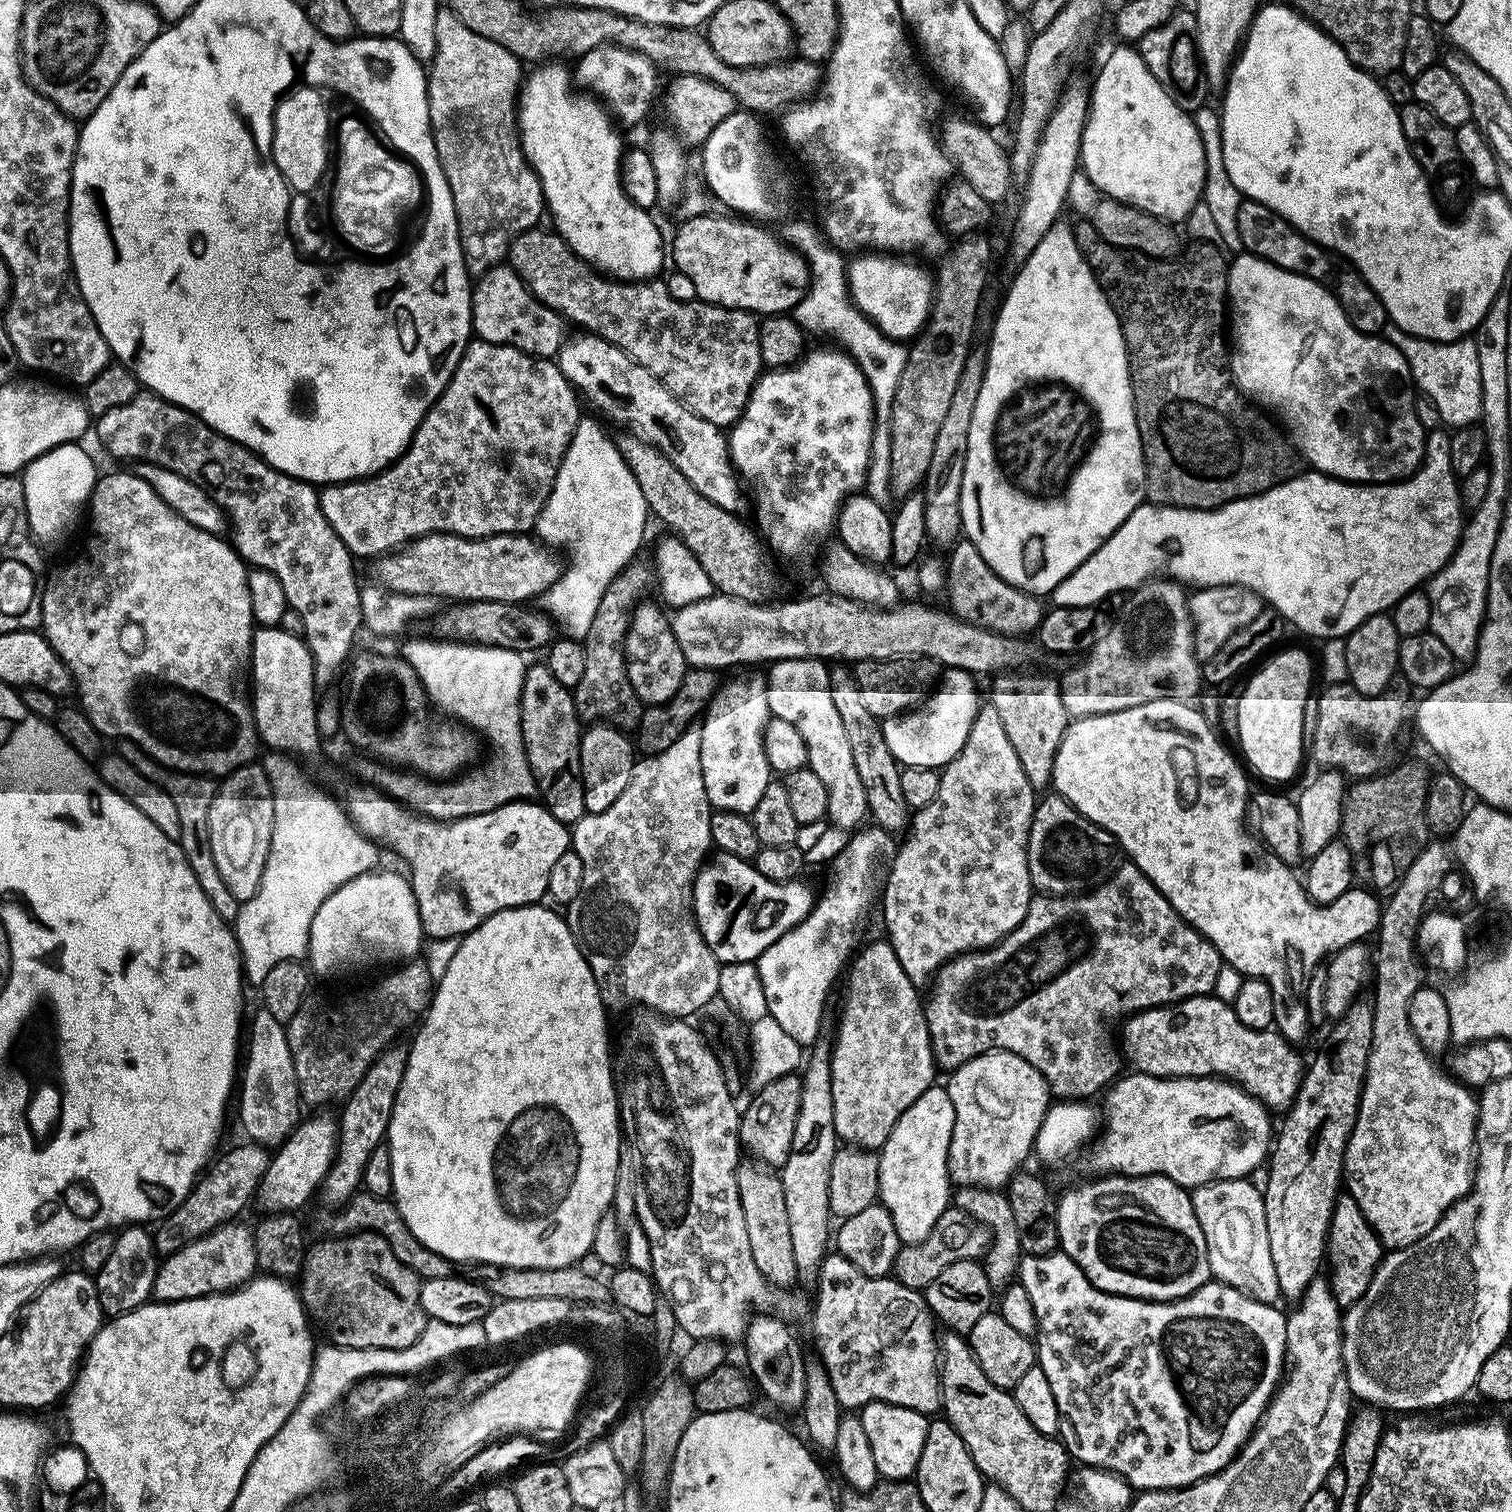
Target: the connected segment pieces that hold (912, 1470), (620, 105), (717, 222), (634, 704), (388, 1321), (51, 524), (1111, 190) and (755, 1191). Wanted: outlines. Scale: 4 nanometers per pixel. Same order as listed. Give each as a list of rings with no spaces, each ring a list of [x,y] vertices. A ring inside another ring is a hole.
[[[871,1400],[859,1409],[862,1430],[870,1441],[870,1451],[874,1454],[874,1466],[878,1466],[884,1480],[906,1480],[916,1475],[918,1458],[922,1458],[922,1446],[926,1446],[926,1430],[930,1420],[918,1410],[906,1406],[887,1404],[881,1400]]]
[[[603,44],[579,57],[575,64],[575,83],[581,89],[599,97],[621,125],[643,122],[644,115],[652,108],[658,72],[657,64],[646,58],[646,54],[638,54],[629,48],[620,48],[617,44]]]
[[[712,216],[687,217],[676,232],[670,248],[675,271],[694,282],[703,303],[737,308],[761,317],[788,314],[808,293],[810,273],[804,255],[789,246],[779,235],[759,228],[759,223],[744,218]]]
[[[637,558],[625,566],[606,586],[602,602],[598,602],[598,611],[594,613],[594,622],[583,636],[586,663],[581,680],[572,692],[576,703],[576,712],[584,722],[611,722],[621,730],[639,729],[640,719],[644,717],[645,705],[641,703],[634,686],[628,677],[628,659],[624,653],[627,642],[629,619],[634,606],[645,599],[648,587],[654,584],[654,568],[643,558]]]
[[[354,1232],[350,1236],[334,1236],[323,1238],[316,1244],[318,1257],[312,1250],[305,1251],[304,1263],[300,1266],[298,1291],[304,1311],[309,1317],[320,1323],[320,1328],[329,1336],[327,1338],[338,1347],[385,1348],[386,1350],[402,1350],[414,1342],[422,1334],[426,1317],[420,1305],[420,1277],[414,1274],[398,1258],[394,1258],[394,1250],[386,1246],[386,1238],[373,1232]]]
[[[79,443],[63,444],[42,453],[25,465],[21,480],[23,498],[26,502],[29,533],[37,543],[54,544],[76,522],[91,499],[98,471],[91,456]]]
[[[1120,46],[1124,48],[1116,48],[1104,60],[1104,65],[1100,68],[1100,74],[1096,78],[1096,85],[1090,88],[1090,103],[1088,105],[1088,121],[1084,127],[1082,134],[1082,142],[1080,143],[1080,163],[1083,175],[1090,178],[1090,182],[1095,188],[1101,192],[1109,200],[1120,200],[1124,204],[1133,204],[1138,210],[1149,212],[1150,215],[1158,217],[1160,220],[1169,222],[1187,221],[1188,216],[1194,210],[1196,204],[1201,203],[1204,194],[1204,178],[1206,176],[1206,160],[1203,156],[1202,138],[1195,128],[1193,117],[1189,113],[1184,112],[1174,102],[1174,98],[1170,98],[1170,94],[1166,94],[1166,90],[1158,82],[1158,78],[1154,78],[1154,74],[1150,74],[1150,70],[1146,66],[1146,62],[1140,56],[1139,51],[1132,46]]]
[[[744,1158],[736,1168],[736,1181],[742,1202],[742,1218],[746,1218],[746,1238],[750,1238],[750,1254],[754,1254],[754,1266],[758,1266],[762,1278],[766,1278],[770,1284],[775,1284],[781,1290],[791,1289],[791,1284],[797,1283],[798,1277],[794,1262],[794,1245],[790,1239],[790,1221],[786,1215],[786,1197],[782,1194],[779,1171],[765,1160]]]

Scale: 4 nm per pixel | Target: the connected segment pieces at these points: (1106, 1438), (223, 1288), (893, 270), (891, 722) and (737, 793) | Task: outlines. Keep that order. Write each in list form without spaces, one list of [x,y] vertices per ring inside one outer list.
[[[1057,1250],[1057,1251],[1054,1251],[1054,1252],[1050,1252],[1050,1253],[1048,1253],[1048,1255],[1047,1255],[1047,1256],[1026,1256],[1026,1255],[1021,1255],[1021,1258],[1020,1258],[1020,1267],[1019,1267],[1019,1269],[1018,1269],[1018,1282],[1019,1282],[1019,1284],[1021,1284],[1021,1286],[1023,1286],[1023,1287],[1024,1287],[1024,1289],[1025,1289],[1025,1290],[1026,1290],[1026,1294],[1030,1294],[1030,1302],[1031,1302],[1031,1303],[1032,1303],[1032,1305],[1033,1305],[1033,1306],[1034,1306],[1034,1314],[1035,1314],[1035,1315],[1036,1315],[1036,1335],[1035,1335],[1035,1337],[1034,1337],[1034,1343],[1035,1343],[1035,1345],[1036,1345],[1036,1358],[1037,1358],[1037,1361],[1038,1361],[1038,1366],[1039,1366],[1039,1367],[1040,1367],[1040,1369],[1041,1369],[1041,1370],[1042,1370],[1042,1374],[1046,1374],[1046,1378],[1047,1378],[1047,1380],[1049,1380],[1049,1381],[1050,1381],[1050,1390],[1051,1390],[1051,1391],[1052,1391],[1052,1393],[1054,1393],[1054,1402],[1058,1402],[1058,1414],[1059,1414],[1059,1415],[1060,1415],[1060,1430],[1059,1430],[1059,1433],[1058,1433],[1058,1436],[1059,1436],[1059,1439],[1060,1439],[1060,1440],[1061,1440],[1061,1441],[1062,1441],[1062,1443],[1063,1443],[1063,1445],[1064,1445],[1064,1447],[1065,1447],[1065,1448],[1067,1448],[1067,1449],[1068,1449],[1068,1455],[1069,1455],[1069,1457],[1071,1457],[1071,1459],[1072,1459],[1072,1460],[1073,1460],[1073,1461],[1076,1461],[1076,1460],[1081,1460],[1081,1461],[1080,1461],[1080,1462],[1079,1462],[1079,1463],[1080,1463],[1080,1464],[1081,1464],[1081,1465],[1084,1465],[1084,1466],[1087,1466],[1087,1467],[1089,1467],[1089,1468],[1107,1468],[1107,1469],[1108,1469],[1108,1471],[1109,1471],[1109,1472],[1114,1472],[1114,1473],[1116,1473],[1116,1475],[1117,1475],[1117,1476],[1119,1476],[1119,1477],[1120,1477],[1120,1479],[1122,1479],[1122,1480],[1124,1480],[1124,1481],[1126,1481],[1126,1483],[1128,1483],[1128,1485],[1129,1485],[1129,1486],[1131,1486],[1131,1487],[1132,1487],[1132,1488],[1133,1488],[1133,1489],[1135,1489],[1135,1488],[1136,1488],[1136,1490],[1151,1490],[1151,1489],[1153,1489],[1153,1488],[1184,1488],[1184,1487],[1186,1487],[1186,1486],[1187,1486],[1187,1485],[1188,1485],[1188,1484],[1193,1484],[1193,1483],[1194,1483],[1194,1482],[1198,1482],[1198,1481],[1199,1481],[1199,1480],[1205,1480],[1205,1478],[1207,1478],[1207,1477],[1208,1477],[1208,1476],[1212,1476],[1212,1475],[1214,1475],[1214,1473],[1216,1473],[1216,1472],[1220,1472],[1220,1471],[1221,1471],[1221,1470],[1223,1470],[1223,1468],[1225,1468],[1225,1466],[1226,1466],[1226,1465],[1228,1465],[1228,1463],[1229,1463],[1229,1462],[1230,1462],[1230,1461],[1232,1461],[1232,1460],[1233,1460],[1233,1458],[1234,1458],[1234,1457],[1235,1457],[1235,1456],[1236,1456],[1236,1454],[1237,1454],[1237,1452],[1239,1452],[1239,1451],[1240,1451],[1240,1449],[1241,1449],[1241,1448],[1243,1448],[1243,1446],[1244,1446],[1244,1444],[1245,1444],[1245,1442],[1247,1442],[1247,1441],[1248,1441],[1248,1438],[1249,1438],[1249,1436],[1251,1436],[1251,1434],[1252,1434],[1252,1431],[1254,1431],[1254,1429],[1256,1429],[1256,1426],[1257,1426],[1257,1424],[1259,1424],[1259,1423],[1260,1423],[1260,1419],[1261,1419],[1261,1418],[1262,1418],[1262,1417],[1264,1417],[1264,1411],[1265,1411],[1265,1410],[1267,1410],[1267,1408],[1268,1408],[1268,1403],[1269,1403],[1269,1402],[1270,1402],[1270,1401],[1272,1401],[1272,1396],[1273,1396],[1273,1394],[1274,1394],[1274,1393],[1275,1393],[1275,1392],[1276,1392],[1276,1389],[1277,1389],[1277,1387],[1278,1387],[1278,1385],[1279,1385],[1279,1384],[1280,1384],[1280,1383],[1281,1383],[1281,1380],[1282,1380],[1282,1377],[1283,1377],[1283,1376],[1284,1376],[1284,1375],[1285,1375],[1285,1372],[1286,1372],[1286,1353],[1287,1353],[1287,1351],[1288,1351],[1288,1347],[1287,1347],[1287,1346],[1286,1346],[1286,1326],[1287,1326],[1287,1325],[1288,1325],[1288,1318],[1287,1318],[1287,1315],[1285,1315],[1285,1313],[1284,1313],[1284,1312],[1283,1312],[1283,1311],[1282,1311],[1282,1312],[1281,1312],[1281,1313],[1280,1313],[1280,1312],[1279,1312],[1279,1310],[1278,1310],[1278,1309],[1279,1309],[1279,1307],[1277,1307],[1277,1305],[1276,1305],[1276,1304],[1263,1304],[1263,1303],[1262,1303],[1262,1302],[1258,1302],[1258,1301],[1257,1301],[1257,1300],[1256,1300],[1256,1299],[1255,1299],[1255,1298],[1253,1298],[1253,1297],[1252,1297],[1252,1296],[1248,1296],[1248,1295],[1247,1295],[1247,1294],[1246,1294],[1246,1293],[1245,1293],[1245,1292],[1239,1292],[1239,1291],[1238,1291],[1238,1289],[1236,1289],[1236,1288],[1231,1288],[1231,1286],[1230,1286],[1230,1285],[1229,1285],[1229,1284],[1222,1284],[1222,1283],[1219,1283],[1219,1282],[1209,1282],[1209,1283],[1207,1283],[1207,1284],[1204,1284],[1204,1285],[1203,1285],[1203,1286],[1202,1286],[1202,1287],[1200,1287],[1200,1288],[1199,1288],[1199,1289],[1198,1289],[1198,1290],[1194,1290],[1194,1291],[1193,1291],[1193,1292],[1192,1292],[1192,1293],[1191,1293],[1191,1294],[1190,1294],[1190,1295],[1189,1295],[1189,1296],[1183,1296],[1183,1297],[1182,1297],[1182,1298],[1181,1298],[1181,1300],[1136,1300],[1136,1299],[1135,1299],[1135,1298],[1133,1298],[1133,1297],[1132,1297],[1132,1296],[1115,1296],[1115,1295],[1114,1295],[1114,1294],[1110,1294],[1110,1293],[1109,1293],[1109,1292],[1103,1292],[1103,1291],[1102,1291],[1102,1290],[1098,1290],[1098,1289],[1097,1289],[1097,1288],[1095,1288],[1095,1286],[1094,1286],[1094,1285],[1093,1285],[1093,1284],[1091,1284],[1091,1282],[1089,1282],[1089,1281],[1088,1281],[1088,1279],[1087,1279],[1087,1278],[1086,1278],[1086,1274],[1085,1274],[1085,1273],[1084,1273],[1084,1271],[1082,1271],[1082,1269],[1080,1269],[1080,1268],[1079,1268],[1079,1267],[1078,1267],[1078,1265],[1077,1265],[1077,1264],[1075,1264],[1075,1262],[1074,1262],[1074,1261],[1073,1261],[1073,1260],[1071,1260],[1071,1259],[1070,1259],[1070,1258],[1069,1258],[1069,1256],[1065,1256],[1065,1255],[1064,1255],[1064,1253],[1063,1253],[1063,1251],[1060,1251],[1060,1250]]]
[[[229,1222],[202,1238],[174,1250],[159,1261],[151,1299],[161,1304],[182,1302],[218,1292],[231,1292],[257,1275],[253,1229],[241,1222]]]
[[[872,250],[867,254],[856,254],[847,265],[848,269],[848,295],[852,297],[852,303],[860,312],[869,316],[875,324],[884,331],[884,335],[906,342],[915,339],[921,328],[928,320],[929,310],[932,308],[934,295],[934,276],[927,272],[920,264],[915,264],[915,259],[905,258],[900,254],[881,254]]]
[[[963,668],[947,669],[938,687],[919,707],[899,716],[883,717],[882,734],[897,764],[905,768],[926,766],[940,770],[959,754],[982,707],[976,680],[973,673]]]
[[[752,670],[749,676],[736,676],[719,685],[712,701],[708,703],[703,717],[702,730],[702,782],[706,786],[708,803],[722,812],[743,812],[750,814],[758,806],[770,779],[770,769],[764,749],[764,728],[772,716],[768,701],[768,681],[759,671]]]

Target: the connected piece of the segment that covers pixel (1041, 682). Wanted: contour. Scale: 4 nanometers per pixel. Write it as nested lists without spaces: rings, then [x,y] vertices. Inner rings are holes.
[[[1004,670],[993,675],[992,696],[990,703],[1002,718],[1002,726],[1006,726],[1006,738],[1010,738],[1010,746],[1018,753],[1018,762],[1022,762],[1022,770],[1026,770],[1026,778],[1030,778],[1030,786],[1037,790],[1046,789],[1052,783],[1054,758],[1058,754],[1058,746],[1062,742],[1064,732],[1069,726],[1070,717],[1066,706],[1062,706],[1059,679],[1044,672],[1020,672],[1021,670]]]

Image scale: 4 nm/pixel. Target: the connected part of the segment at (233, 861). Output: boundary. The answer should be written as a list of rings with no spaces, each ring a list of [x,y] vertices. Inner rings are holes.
[[[259,763],[243,764],[219,781],[214,802],[210,802],[210,850],[214,850],[214,866],[218,866],[222,882],[226,882],[230,894],[241,902],[254,898],[260,889],[273,826],[272,787]]]

